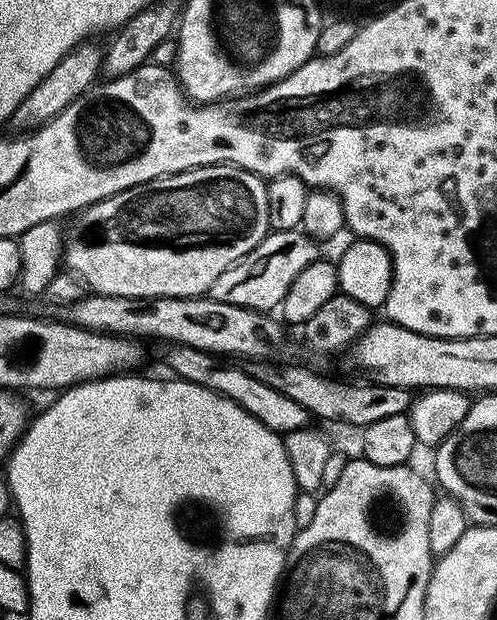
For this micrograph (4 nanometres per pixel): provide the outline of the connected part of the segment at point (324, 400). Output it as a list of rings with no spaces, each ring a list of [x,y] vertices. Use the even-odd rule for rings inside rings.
[[[249,359],[243,363],[242,369],[253,379],[260,380],[262,384],[288,396],[314,415],[326,420],[344,420],[348,424],[364,428],[376,420],[387,416],[406,414],[413,401],[411,391],[396,388],[395,386],[380,385],[378,383],[363,382],[364,384],[344,384],[338,380],[326,378],[312,372],[304,366],[288,364],[282,368],[270,364],[265,359]]]

